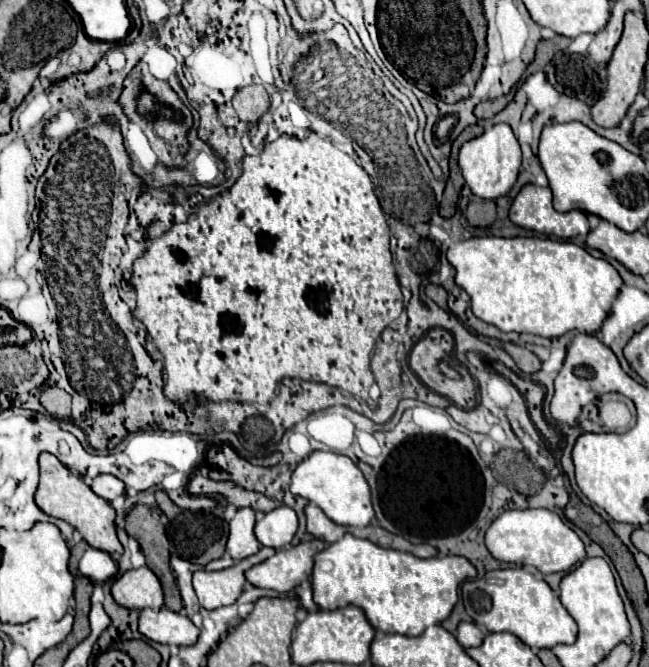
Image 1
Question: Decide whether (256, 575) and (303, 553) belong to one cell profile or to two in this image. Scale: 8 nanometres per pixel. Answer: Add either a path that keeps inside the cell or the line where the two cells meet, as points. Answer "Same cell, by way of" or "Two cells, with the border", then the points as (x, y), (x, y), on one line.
Same cell, by way of (288, 580)

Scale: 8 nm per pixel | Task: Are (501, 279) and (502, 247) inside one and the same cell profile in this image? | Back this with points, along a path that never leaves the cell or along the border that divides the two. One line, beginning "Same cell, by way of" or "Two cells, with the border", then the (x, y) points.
Same cell, by way of (502, 263)

